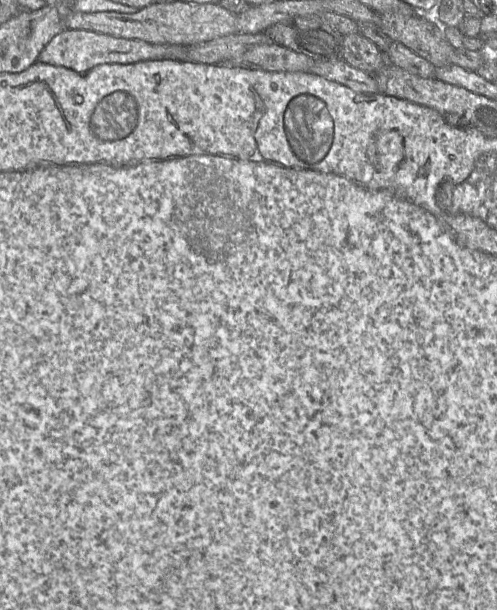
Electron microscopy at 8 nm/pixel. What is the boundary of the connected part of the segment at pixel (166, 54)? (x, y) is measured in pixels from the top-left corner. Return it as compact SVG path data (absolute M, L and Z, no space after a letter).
M63 29L44 47L37 61L85 73L100 64L132 64L144 60L162 59L186 61L186 47L183 45L152 44L138 39L114 37L92 31Z

